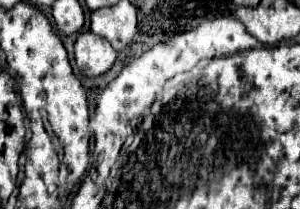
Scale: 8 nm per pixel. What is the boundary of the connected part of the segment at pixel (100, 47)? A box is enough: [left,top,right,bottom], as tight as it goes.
[74,31,116,77]

